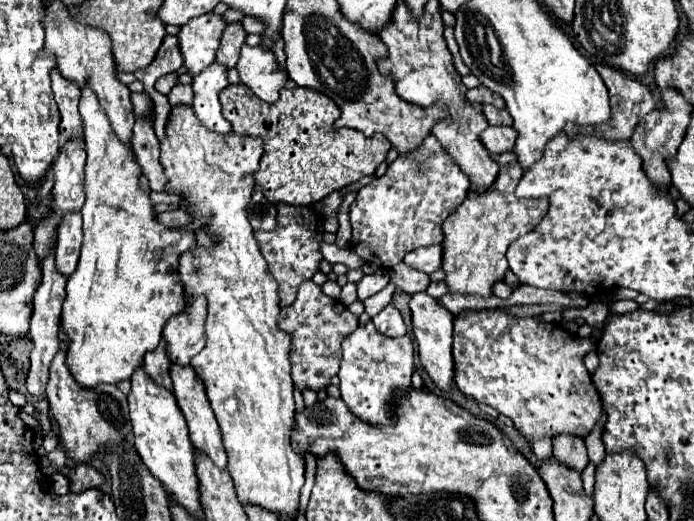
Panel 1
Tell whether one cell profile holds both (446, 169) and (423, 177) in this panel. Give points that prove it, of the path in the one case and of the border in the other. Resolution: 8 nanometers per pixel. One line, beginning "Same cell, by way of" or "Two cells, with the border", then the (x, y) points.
Same cell, by way of (430, 164)

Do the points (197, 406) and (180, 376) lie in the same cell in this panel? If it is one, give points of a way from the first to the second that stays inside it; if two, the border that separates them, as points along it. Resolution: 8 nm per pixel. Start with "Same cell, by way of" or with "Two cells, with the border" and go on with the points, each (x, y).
Same cell, by way of (186, 391)

